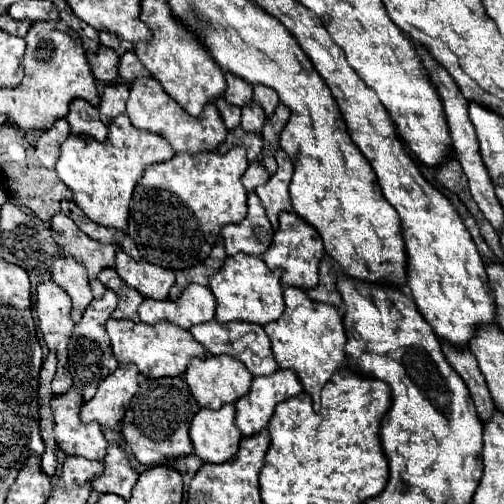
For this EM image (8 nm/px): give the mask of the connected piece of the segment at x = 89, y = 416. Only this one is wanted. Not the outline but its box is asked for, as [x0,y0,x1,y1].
[80,366,138,428]

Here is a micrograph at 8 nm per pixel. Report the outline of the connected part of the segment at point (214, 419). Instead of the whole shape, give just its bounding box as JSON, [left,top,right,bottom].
[190,404,242,464]

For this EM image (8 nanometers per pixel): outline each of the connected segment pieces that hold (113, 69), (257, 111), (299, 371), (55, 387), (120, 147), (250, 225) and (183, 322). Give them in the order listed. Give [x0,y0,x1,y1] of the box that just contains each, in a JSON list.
[[86,46,120,84],[242,104,266,132],[264,288,344,410],[52,366,72,394],[56,116,174,232],[222,192,274,256],[140,284,216,330]]

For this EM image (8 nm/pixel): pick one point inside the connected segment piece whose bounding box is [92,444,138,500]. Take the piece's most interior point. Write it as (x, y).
(119, 477)

